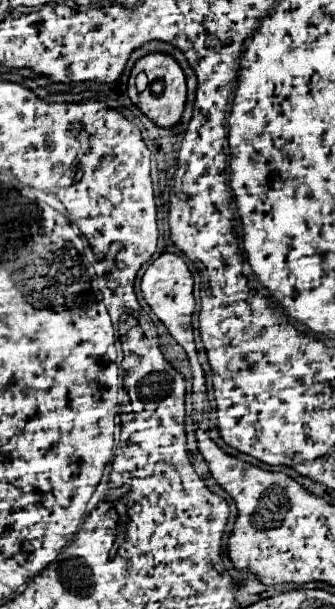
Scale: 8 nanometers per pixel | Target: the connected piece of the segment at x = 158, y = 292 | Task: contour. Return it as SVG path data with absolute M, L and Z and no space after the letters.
M167 251L161 253L147 267L147 271L141 279L141 291L143 291L143 299L147 301L151 311L161 319L161 323L169 329L169 333L175 337L175 341L187 351L191 369L193 369L193 383L205 383L205 373L201 369L199 357L197 357L197 349L195 349L195 341L193 341L193 327L191 327L191 319L193 319L193 311L195 311L193 275L187 269L185 261L175 253L167 253Z

